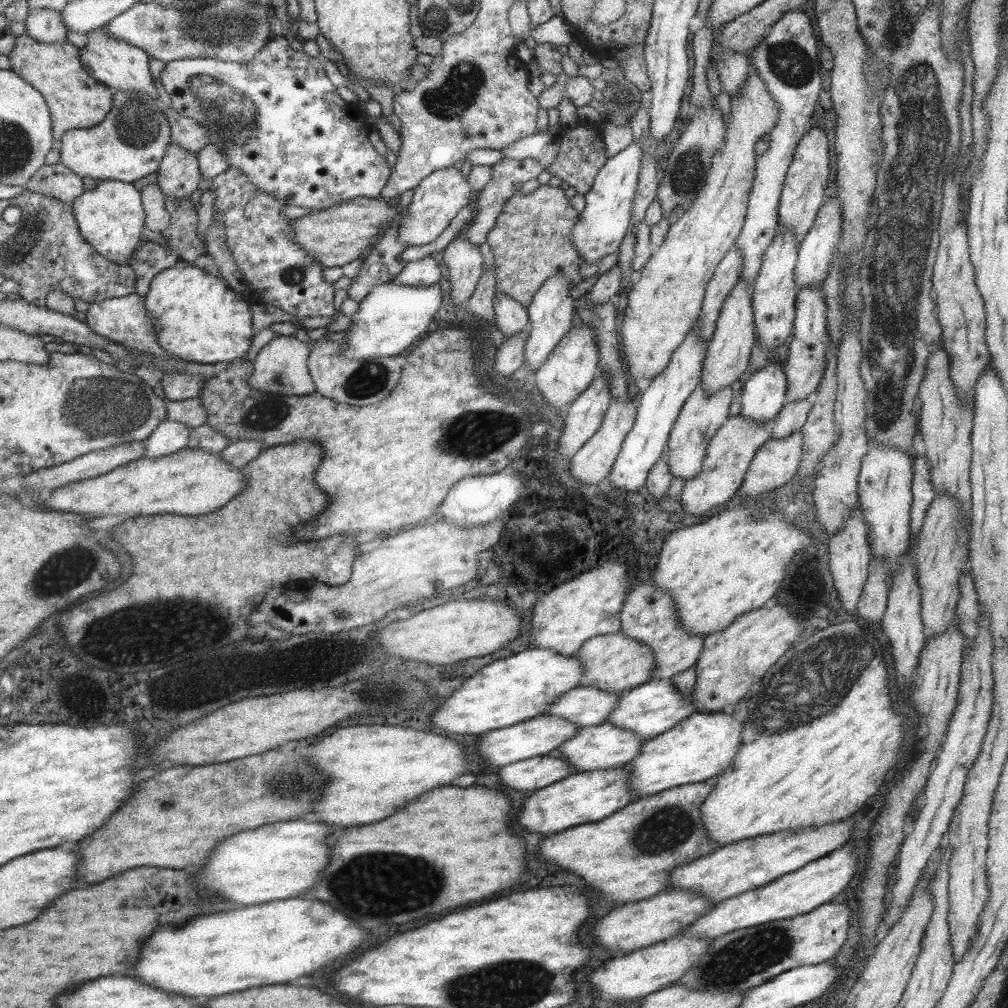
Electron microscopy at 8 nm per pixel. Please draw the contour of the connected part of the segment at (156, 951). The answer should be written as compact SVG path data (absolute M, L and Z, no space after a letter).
M289 898L193 918L185 926L161 926L143 946L133 976L149 986L155 982L161 990L183 996L223 996L307 976L351 952L365 938L367 934L333 906L319 900Z

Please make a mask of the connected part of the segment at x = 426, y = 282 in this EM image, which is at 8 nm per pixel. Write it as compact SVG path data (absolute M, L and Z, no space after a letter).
M428 255L419 260L406 262L399 274L390 282L401 286L431 286L439 283L441 278L441 268Z

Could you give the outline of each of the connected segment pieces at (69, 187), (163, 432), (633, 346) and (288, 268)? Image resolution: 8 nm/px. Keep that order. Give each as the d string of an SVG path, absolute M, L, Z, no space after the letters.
M62 162L43 166L24 187L73 204L86 191L82 178Z
M163 422L146 440L145 457L157 459L187 449L191 431L181 422Z
M750 67L750 75L746 84L740 88L738 94L730 99L730 121L724 137L724 145L711 159L710 172L696 199L691 203L690 209L678 218L666 234L665 240L655 248L655 251L645 261L644 267L639 271L637 283L627 292L627 304L623 310L621 330L618 332L618 342L622 346L622 356L625 356L626 370L630 379L635 383L643 378L655 378L667 365L674 350L686 338L695 320L701 312L703 298L707 284L714 274L719 261L731 248L744 224L749 192L753 186L754 156L753 145L762 134L767 134L778 120L778 105L766 90L765 82L758 77L757 70Z
M234 166L212 179L209 189L214 197L213 217L215 213L222 214L226 244L250 286L248 293L241 298L249 307L267 303L284 309L293 316L309 318L331 318L338 314L333 304L333 282L323 279L322 264L294 241L295 219L285 219L279 213L285 206L283 200L259 190L242 170L237 170Z

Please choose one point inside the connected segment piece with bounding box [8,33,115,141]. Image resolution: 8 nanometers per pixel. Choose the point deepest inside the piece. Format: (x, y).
(77, 100)

